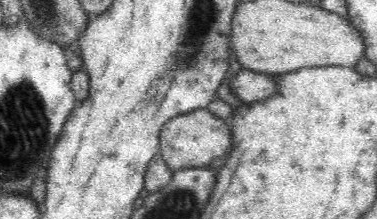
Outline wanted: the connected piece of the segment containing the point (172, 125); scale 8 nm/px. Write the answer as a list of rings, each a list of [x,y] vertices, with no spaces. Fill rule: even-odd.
[[[196,109],[170,119],[160,133],[160,149],[164,161],[173,171],[182,168],[206,168],[216,157],[229,152],[233,135],[228,120],[217,118],[207,109]]]

